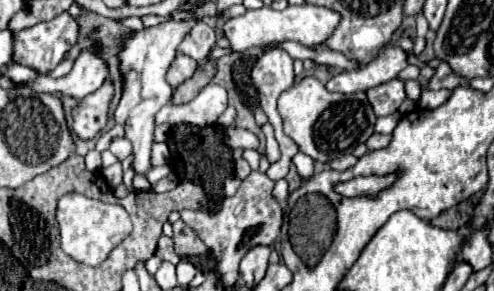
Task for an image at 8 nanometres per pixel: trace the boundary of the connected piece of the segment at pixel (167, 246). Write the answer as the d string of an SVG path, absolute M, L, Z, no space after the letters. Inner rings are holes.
M164 234L158 241L155 254L162 261L170 261L174 265L177 265L181 261L181 258L174 252L174 244L172 239Z

